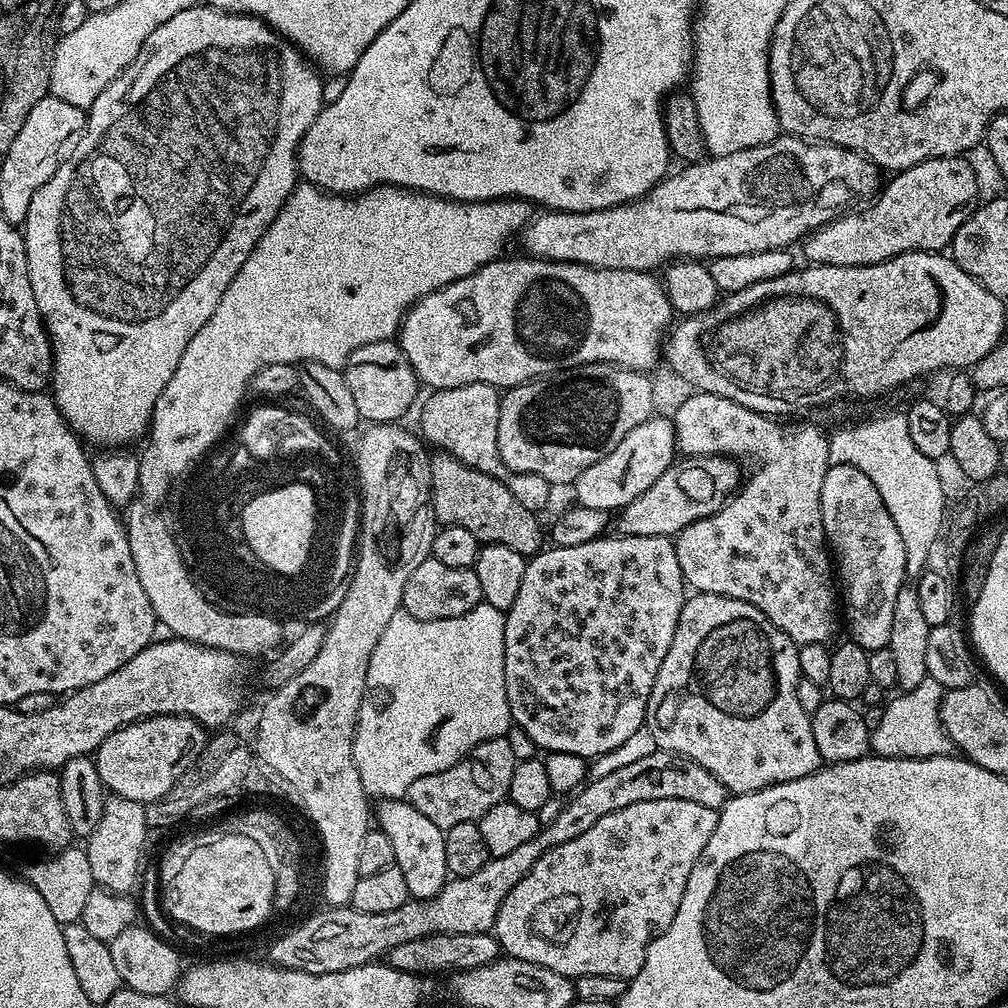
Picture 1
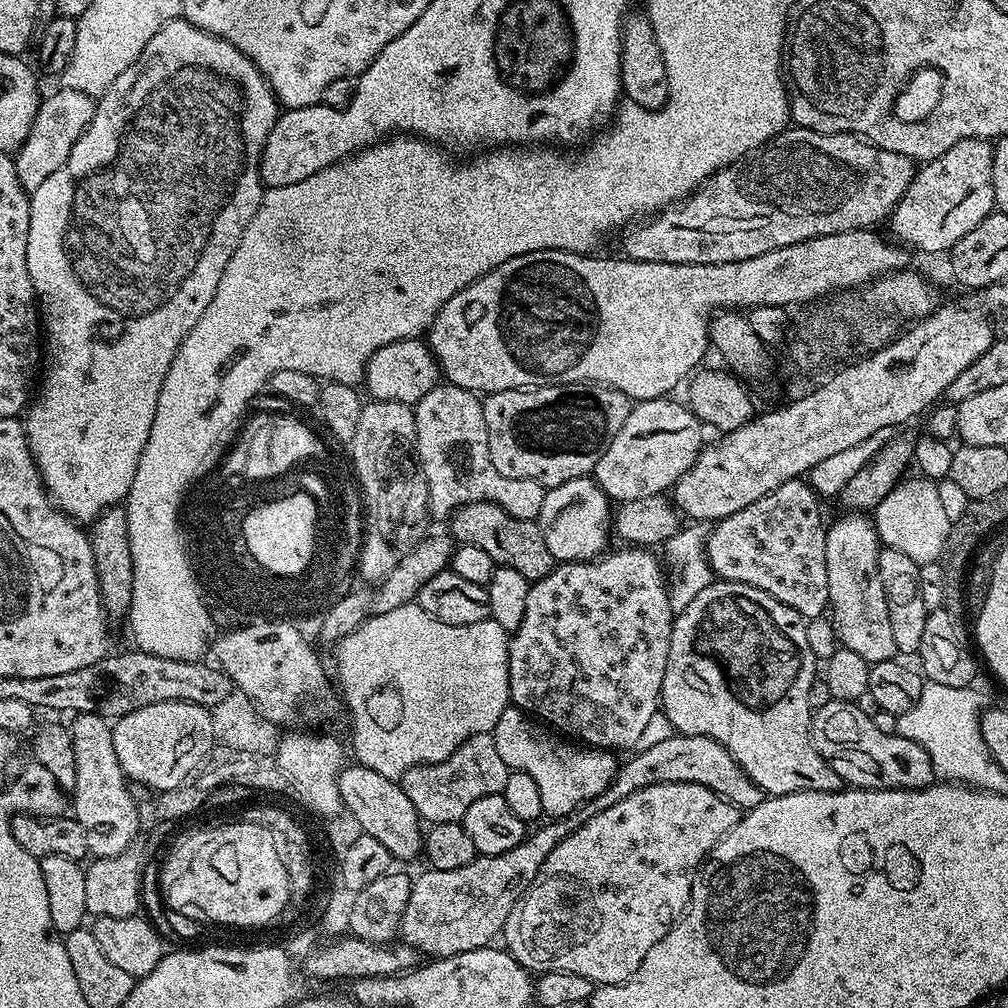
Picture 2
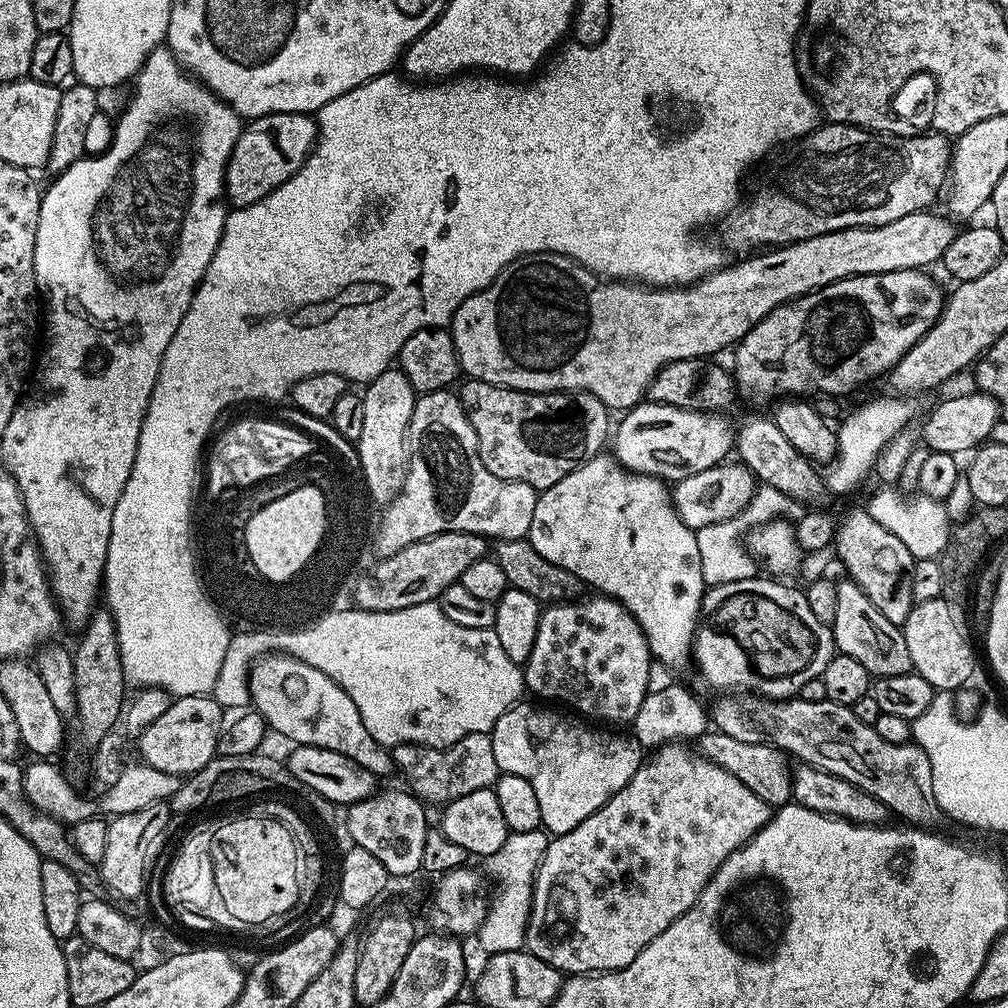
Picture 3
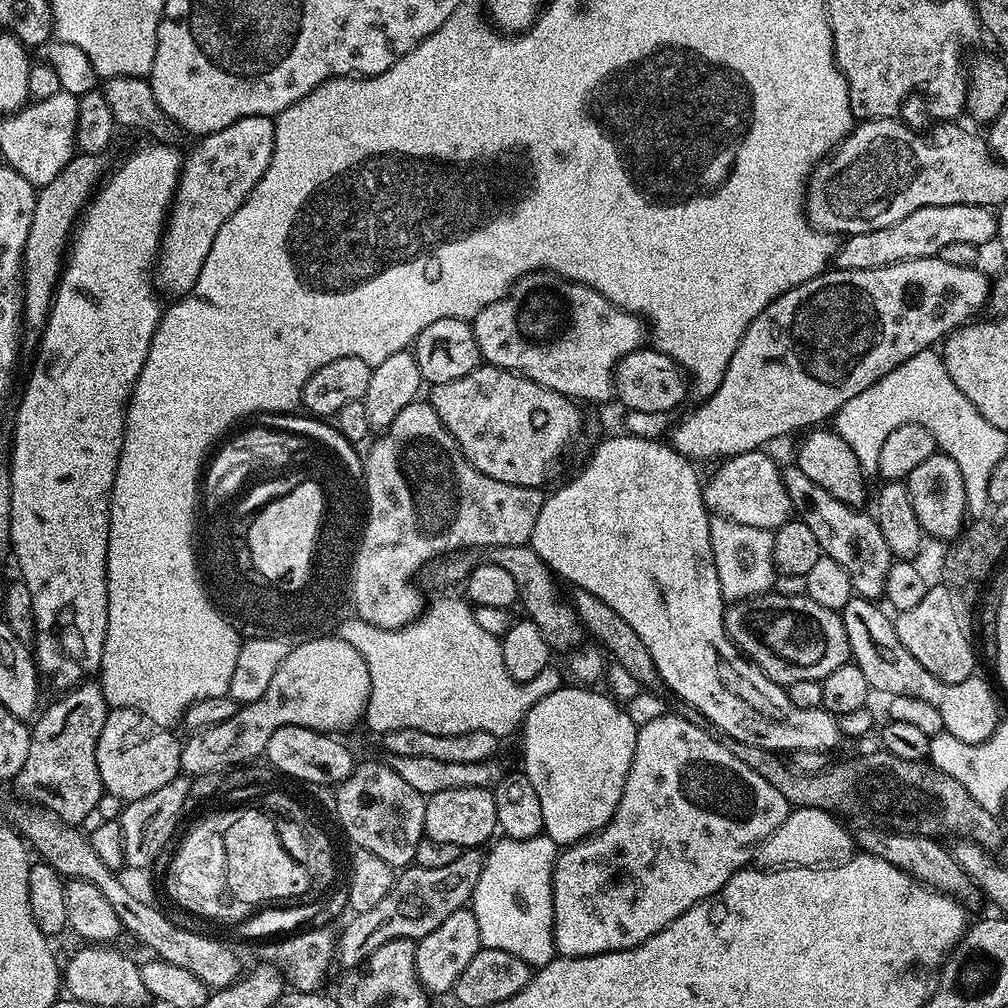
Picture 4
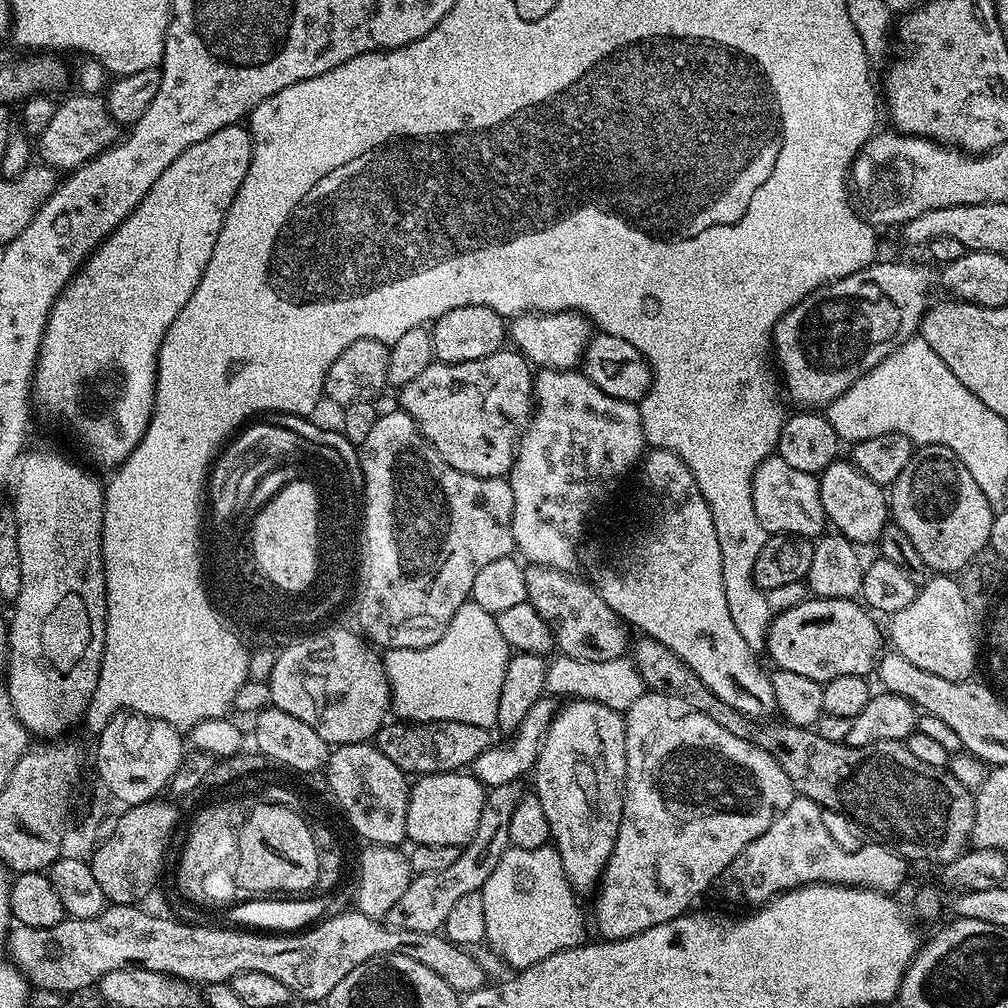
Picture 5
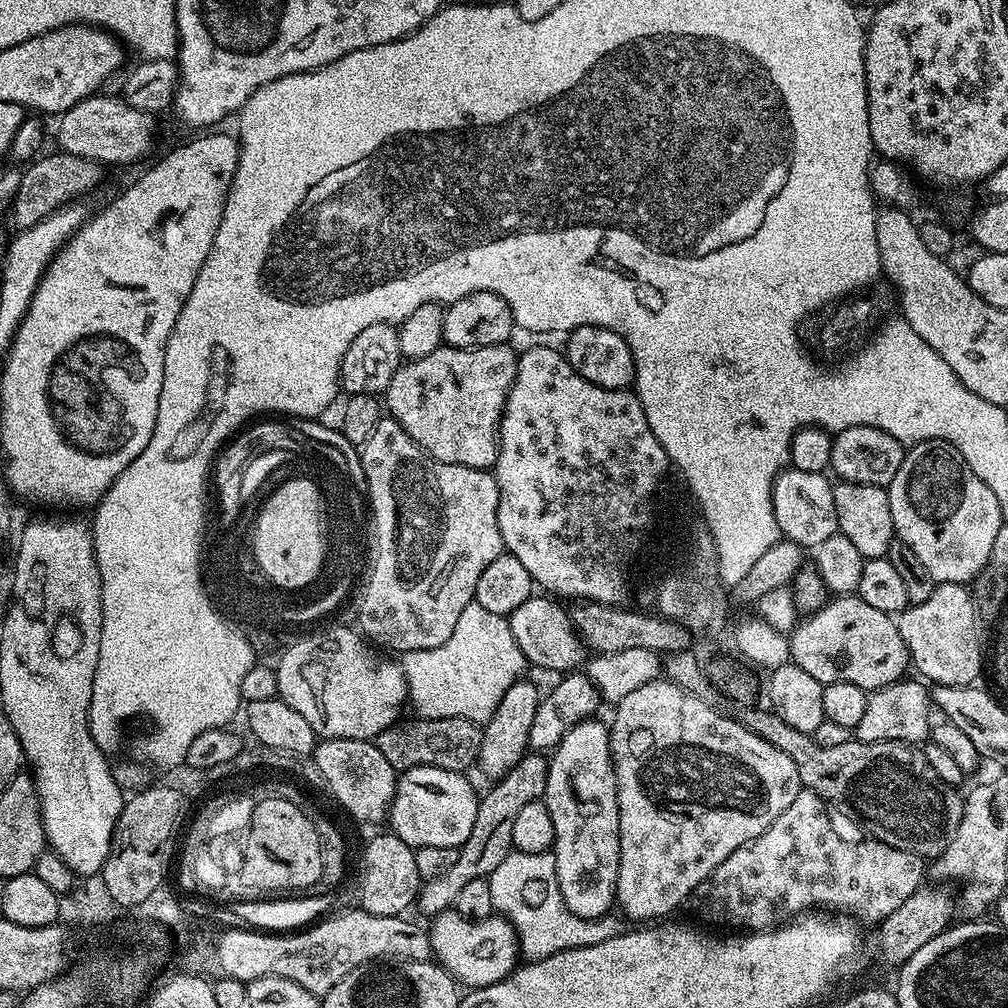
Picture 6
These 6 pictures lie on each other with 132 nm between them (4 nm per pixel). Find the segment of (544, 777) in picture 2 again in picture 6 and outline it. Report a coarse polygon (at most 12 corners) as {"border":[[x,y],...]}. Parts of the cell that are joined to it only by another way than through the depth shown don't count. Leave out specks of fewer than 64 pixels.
{"border":[[609,725],[551,749],[542,797],[562,898],[609,915],[620,823]]}

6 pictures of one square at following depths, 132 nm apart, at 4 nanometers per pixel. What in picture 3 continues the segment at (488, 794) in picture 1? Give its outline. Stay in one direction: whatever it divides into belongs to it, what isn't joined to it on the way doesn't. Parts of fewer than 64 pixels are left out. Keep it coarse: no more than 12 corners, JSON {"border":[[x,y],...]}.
{"border":[[487,732],[450,748],[400,744],[392,762],[413,789],[448,800],[502,775]]}

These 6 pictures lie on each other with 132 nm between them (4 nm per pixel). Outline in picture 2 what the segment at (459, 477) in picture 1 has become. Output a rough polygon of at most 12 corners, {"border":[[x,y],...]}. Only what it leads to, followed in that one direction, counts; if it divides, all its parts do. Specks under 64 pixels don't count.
{"border":[[494,502],[451,513],[456,544],[479,546],[528,581],[558,561],[536,520]]}

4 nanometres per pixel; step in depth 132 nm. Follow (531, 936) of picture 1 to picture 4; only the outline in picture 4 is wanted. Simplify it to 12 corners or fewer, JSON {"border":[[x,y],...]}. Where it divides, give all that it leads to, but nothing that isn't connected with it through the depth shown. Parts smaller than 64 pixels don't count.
{"border":[[679,714],[556,857],[559,955],[636,948],[720,891],[785,796]]}

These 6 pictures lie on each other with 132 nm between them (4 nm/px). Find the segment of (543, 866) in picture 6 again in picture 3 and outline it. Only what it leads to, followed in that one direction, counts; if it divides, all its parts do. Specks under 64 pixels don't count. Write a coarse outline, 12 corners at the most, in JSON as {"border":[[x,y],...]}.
{"border":[[540,828],[509,832],[486,857],[500,893],[483,913],[485,953],[524,948]]}

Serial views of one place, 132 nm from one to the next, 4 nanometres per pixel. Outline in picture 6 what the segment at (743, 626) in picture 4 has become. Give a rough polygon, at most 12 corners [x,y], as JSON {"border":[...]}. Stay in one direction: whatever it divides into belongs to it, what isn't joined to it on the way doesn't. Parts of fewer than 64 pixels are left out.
{"border":[[837,595],[790,633],[822,685],[865,690],[910,668],[895,619]]}

